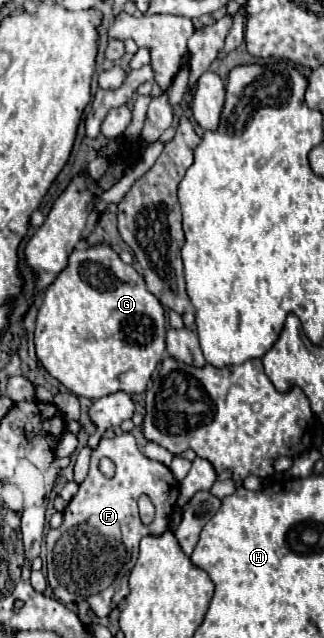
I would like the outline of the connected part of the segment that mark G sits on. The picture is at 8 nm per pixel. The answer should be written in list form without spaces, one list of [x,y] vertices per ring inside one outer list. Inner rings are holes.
[[[109,245],[73,251],[67,269],[63,269],[47,289],[39,307],[35,351],[45,371],[77,397],[95,401],[117,391],[129,395],[143,393],[165,355],[165,309],[159,299],[151,295],[143,277],[131,265],[123,263]]]

